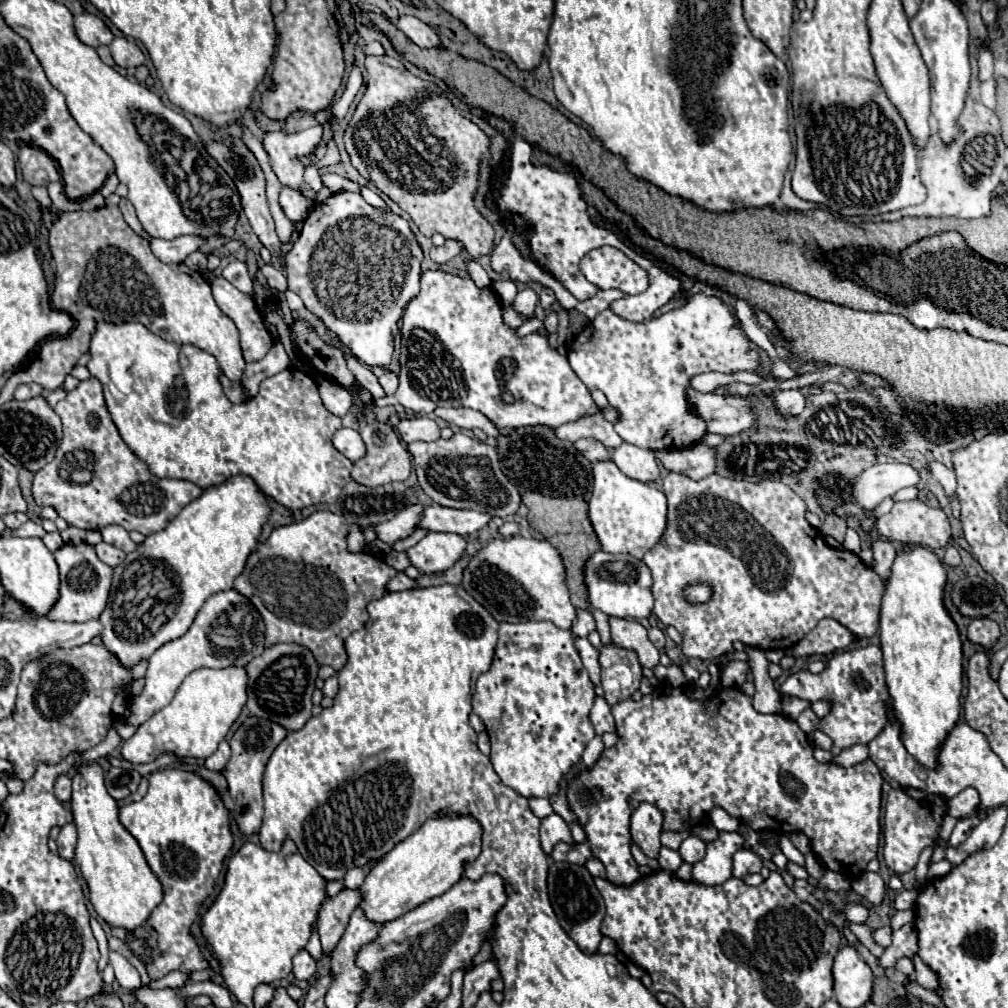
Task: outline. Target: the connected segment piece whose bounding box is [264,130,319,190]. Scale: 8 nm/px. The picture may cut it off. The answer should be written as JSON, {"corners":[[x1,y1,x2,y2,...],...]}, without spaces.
{"corners":[[308,130,286,134,268,132,264,138,264,148,270,156,272,170,284,186,294,190,300,190,304,182,304,164,298,157,311,155,318,144,308,142]]}

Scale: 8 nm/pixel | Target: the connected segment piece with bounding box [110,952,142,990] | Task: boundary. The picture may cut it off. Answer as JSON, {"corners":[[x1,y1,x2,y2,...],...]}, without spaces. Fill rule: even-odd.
{"corners":[[110,952,110,964,114,966,114,972,116,972,116,980,120,982,122,988,128,988,128,990,136,990,140,988,140,976,136,972,136,968,118,952]]}

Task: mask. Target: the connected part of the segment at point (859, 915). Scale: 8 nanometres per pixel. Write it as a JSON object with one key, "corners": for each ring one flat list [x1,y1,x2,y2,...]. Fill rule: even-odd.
{"corners":[[846,902,844,912,846,912,846,918,850,922,858,922,858,924,864,924,868,920,868,916,870,916,870,910,860,902]]}

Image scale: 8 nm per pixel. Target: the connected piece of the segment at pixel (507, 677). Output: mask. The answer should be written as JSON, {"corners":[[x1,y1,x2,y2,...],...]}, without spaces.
{"corners":[[548,620,520,624,502,622,498,628,498,644,492,666,488,672,480,674,472,704,490,736,490,762,502,782,524,798,550,798,556,794,560,778,574,762,580,760,586,744,596,736,588,718,594,696,594,684,582,668,570,630,562,630]]}

